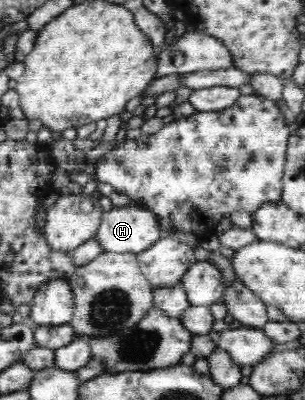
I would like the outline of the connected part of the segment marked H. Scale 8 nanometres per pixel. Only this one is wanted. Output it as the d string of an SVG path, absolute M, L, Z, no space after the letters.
M132 206L113 208L103 213L95 238L104 252L140 253L160 239L158 219L147 209Z

